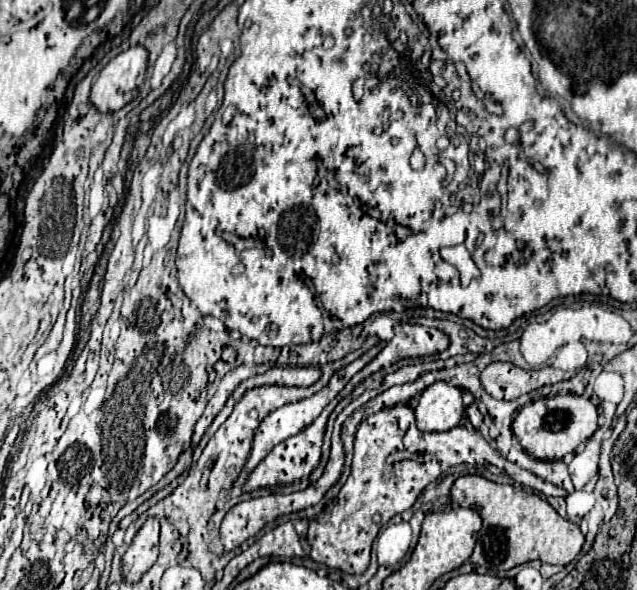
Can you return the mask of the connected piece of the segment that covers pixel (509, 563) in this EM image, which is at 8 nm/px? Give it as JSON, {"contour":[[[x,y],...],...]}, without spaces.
{"contour":[[[463,475],[455,479],[451,499],[461,507],[479,509],[483,527],[477,533],[477,545],[471,561],[489,571],[507,571],[533,559],[565,567],[579,555],[585,543],[585,535],[579,525],[563,519],[545,499],[523,491],[517,483],[499,485],[481,475]]]}

